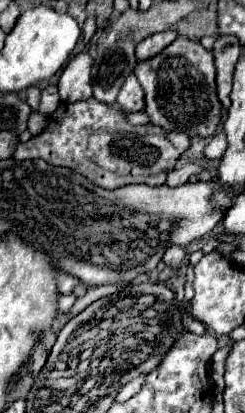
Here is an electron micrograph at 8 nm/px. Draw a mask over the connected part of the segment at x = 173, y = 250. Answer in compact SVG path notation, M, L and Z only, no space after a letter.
M169 246L169 248L165 250L163 262L165 262L167 266L171 266L171 268L177 268L177 266L181 266L183 258L185 258L185 248L183 248L183 246Z

